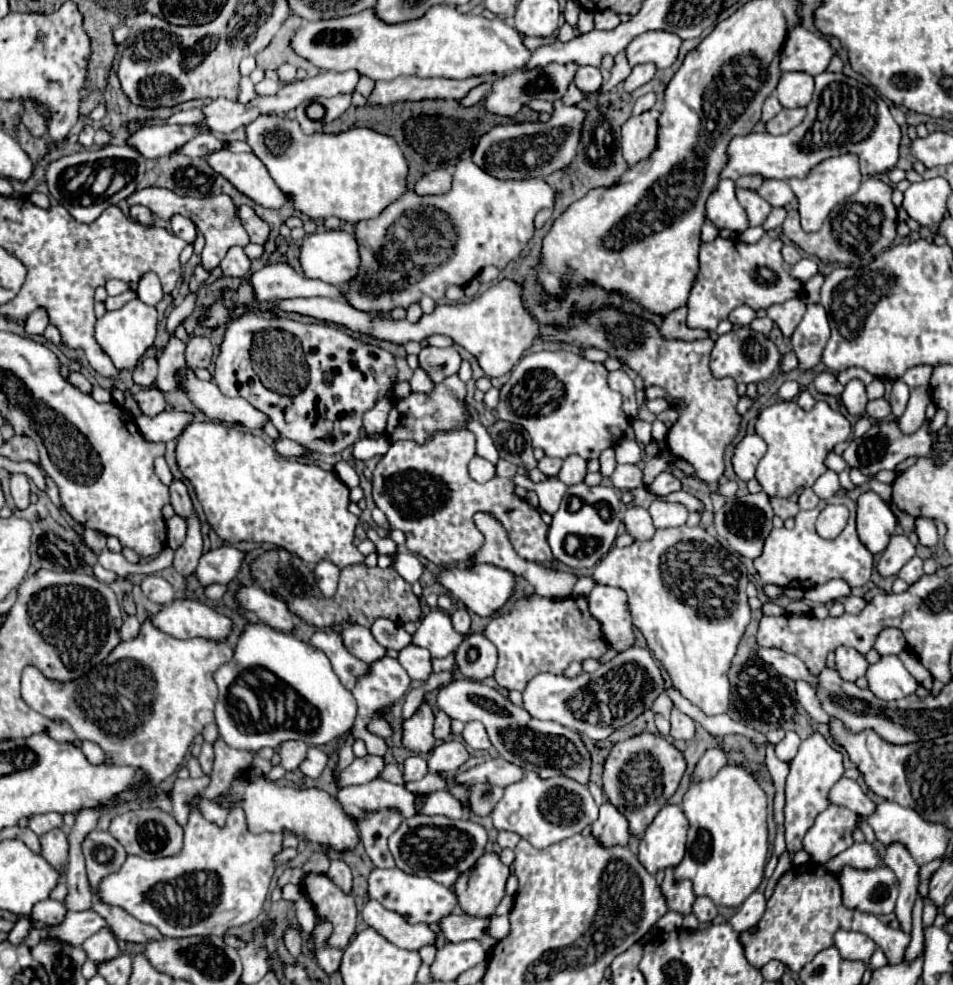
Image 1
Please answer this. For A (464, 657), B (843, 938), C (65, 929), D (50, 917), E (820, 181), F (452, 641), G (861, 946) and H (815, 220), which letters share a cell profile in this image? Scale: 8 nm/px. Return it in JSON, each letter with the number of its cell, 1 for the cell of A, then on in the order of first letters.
{"A":1,"B":2,"C":3,"D":4,"E":5,"F":6,"G":2,"H":5}

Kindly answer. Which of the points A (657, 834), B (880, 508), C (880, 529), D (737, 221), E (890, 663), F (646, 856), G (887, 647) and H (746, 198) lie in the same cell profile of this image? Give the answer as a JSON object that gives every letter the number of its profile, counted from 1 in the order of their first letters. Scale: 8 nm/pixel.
{"A":1,"B":2,"C":2,"D":3,"E":4,"F":1,"G":5,"H":6}

